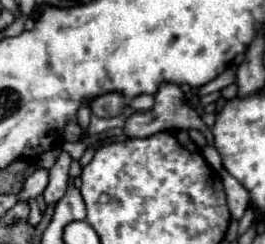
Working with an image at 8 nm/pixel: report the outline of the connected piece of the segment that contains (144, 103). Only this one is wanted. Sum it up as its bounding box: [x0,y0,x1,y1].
[127,94,153,110]

